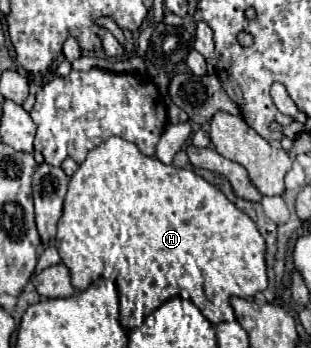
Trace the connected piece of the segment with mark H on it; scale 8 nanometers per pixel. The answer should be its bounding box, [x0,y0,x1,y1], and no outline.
[55,138,267,330]

